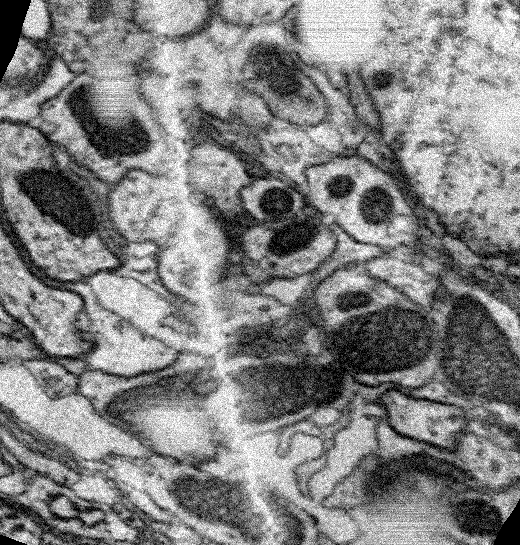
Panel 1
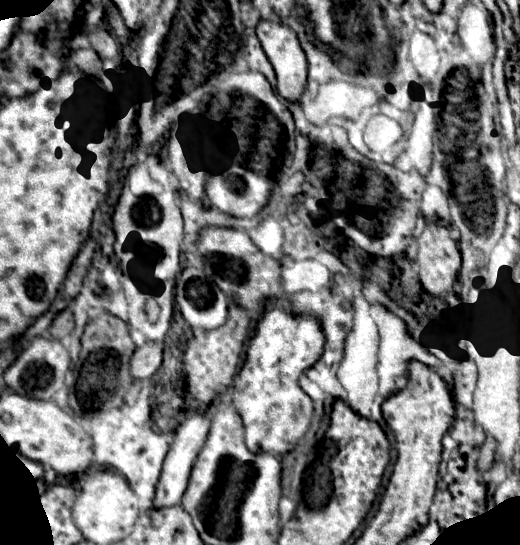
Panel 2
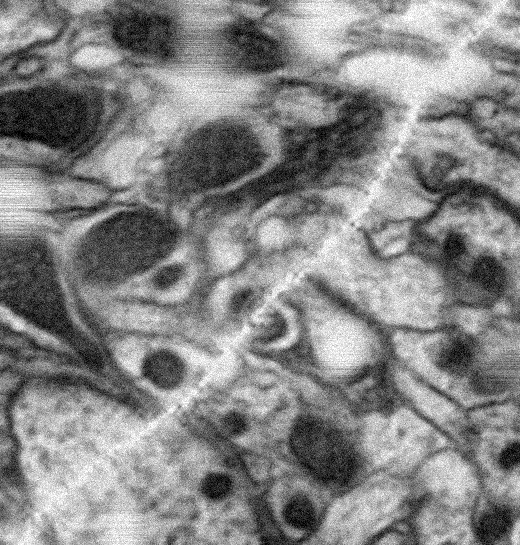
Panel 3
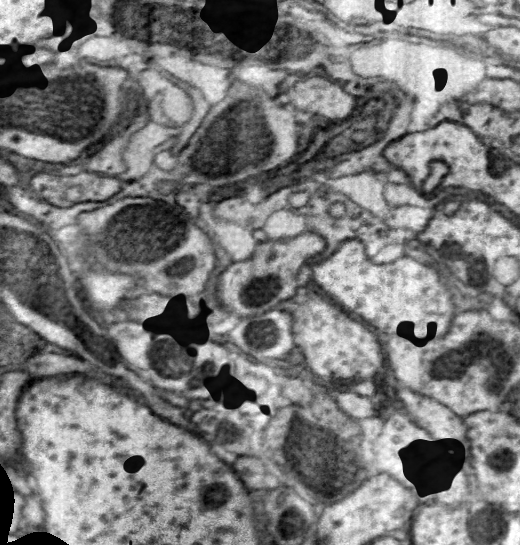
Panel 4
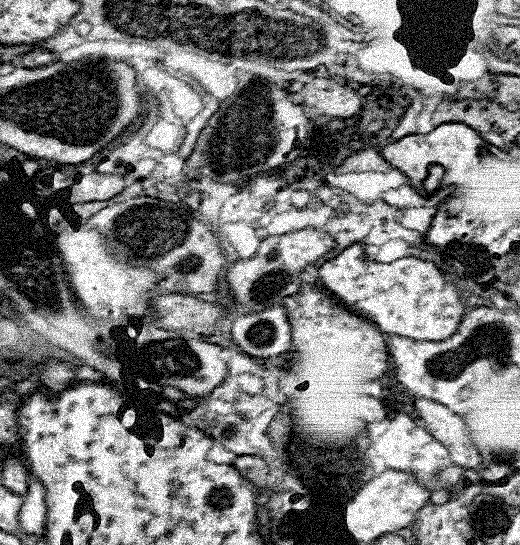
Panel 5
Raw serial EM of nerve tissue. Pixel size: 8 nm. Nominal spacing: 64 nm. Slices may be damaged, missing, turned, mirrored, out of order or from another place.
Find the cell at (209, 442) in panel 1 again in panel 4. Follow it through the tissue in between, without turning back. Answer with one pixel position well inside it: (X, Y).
(327, 100)

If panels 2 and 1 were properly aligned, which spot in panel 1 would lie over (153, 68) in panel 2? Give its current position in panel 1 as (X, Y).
(486, 303)

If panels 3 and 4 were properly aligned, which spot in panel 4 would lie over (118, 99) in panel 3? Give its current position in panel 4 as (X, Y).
(124, 92)

